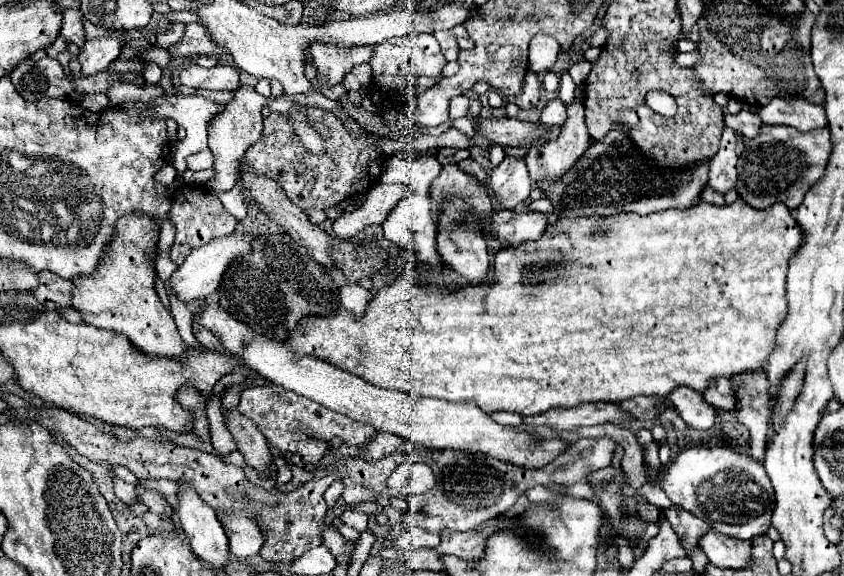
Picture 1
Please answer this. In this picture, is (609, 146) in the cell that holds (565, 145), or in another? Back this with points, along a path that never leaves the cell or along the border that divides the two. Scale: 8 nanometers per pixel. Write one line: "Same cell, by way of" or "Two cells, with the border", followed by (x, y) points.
Two cells, with the border (536, 186), (539, 182), (561, 179), (574, 167), (576, 161), (589, 147), (591, 140)

